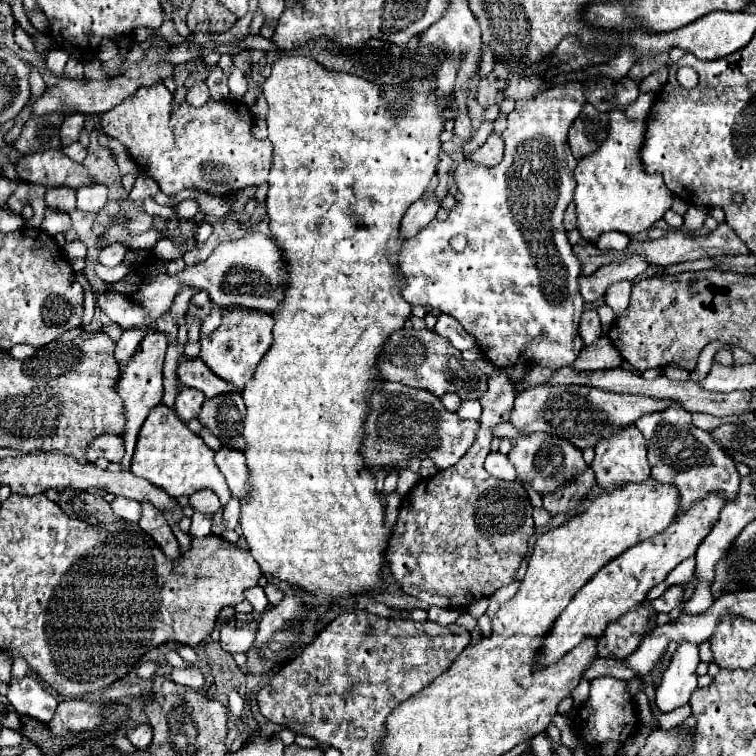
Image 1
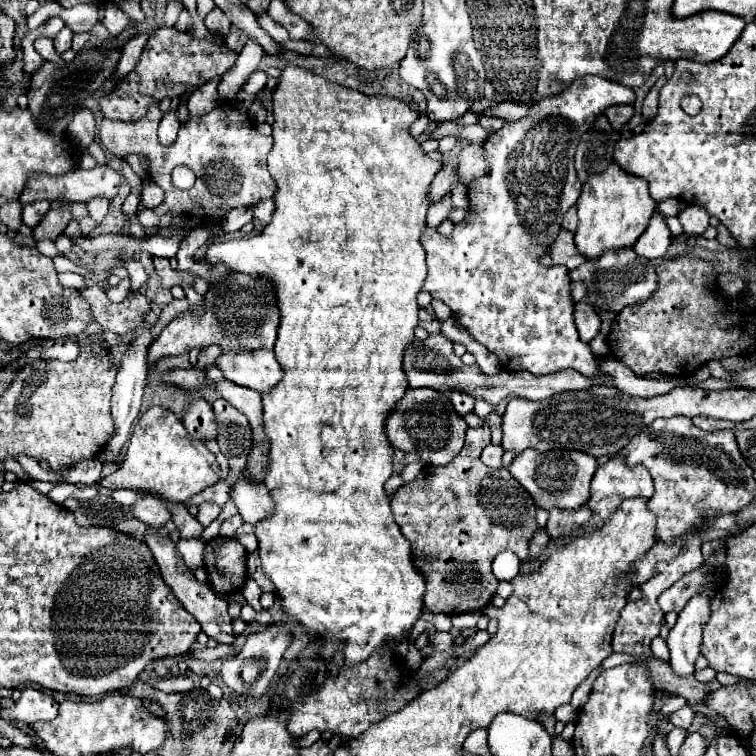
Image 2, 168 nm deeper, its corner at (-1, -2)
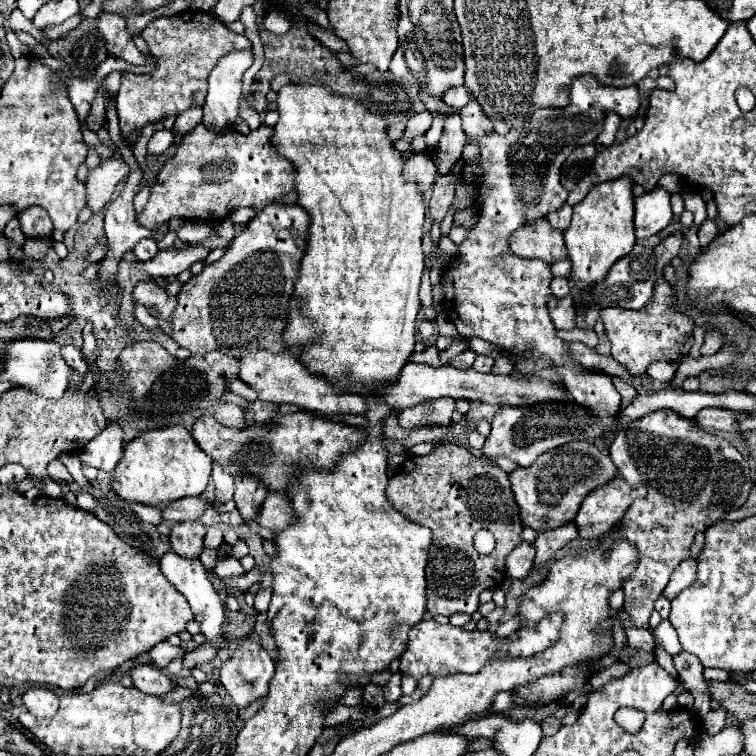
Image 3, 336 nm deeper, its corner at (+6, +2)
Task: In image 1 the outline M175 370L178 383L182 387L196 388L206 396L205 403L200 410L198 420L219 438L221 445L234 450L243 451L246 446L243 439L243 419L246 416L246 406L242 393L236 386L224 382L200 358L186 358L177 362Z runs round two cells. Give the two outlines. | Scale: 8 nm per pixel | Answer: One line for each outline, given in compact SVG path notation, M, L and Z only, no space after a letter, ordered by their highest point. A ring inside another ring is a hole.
M186 358L177 362L175 370L178 383L182 387L196 388L203 392L206 399L219 394L239 391L236 386L224 382L200 358Z
M241 391L223 393L205 399L198 420L219 438L221 445L243 451L243 419L246 406Z

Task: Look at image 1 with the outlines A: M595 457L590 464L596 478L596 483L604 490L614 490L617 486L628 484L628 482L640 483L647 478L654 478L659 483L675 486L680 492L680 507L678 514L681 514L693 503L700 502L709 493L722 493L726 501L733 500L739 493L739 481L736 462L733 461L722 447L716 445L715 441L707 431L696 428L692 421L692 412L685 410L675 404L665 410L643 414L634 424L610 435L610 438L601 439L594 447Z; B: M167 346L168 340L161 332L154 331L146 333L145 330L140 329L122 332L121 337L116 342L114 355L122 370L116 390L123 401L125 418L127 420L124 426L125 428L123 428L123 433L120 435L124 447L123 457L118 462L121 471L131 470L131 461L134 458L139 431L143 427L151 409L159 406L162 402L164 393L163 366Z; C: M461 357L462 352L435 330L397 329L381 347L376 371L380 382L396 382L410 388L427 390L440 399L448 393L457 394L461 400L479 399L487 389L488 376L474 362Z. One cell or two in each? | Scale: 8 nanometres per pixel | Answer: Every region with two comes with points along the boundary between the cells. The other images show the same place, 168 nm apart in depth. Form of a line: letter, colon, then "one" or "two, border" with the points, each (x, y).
A: two, border (634, 424), (646, 442), (646, 456), (650, 476)
B: two, border (146, 333), (135, 351), (122, 369)
C: one

